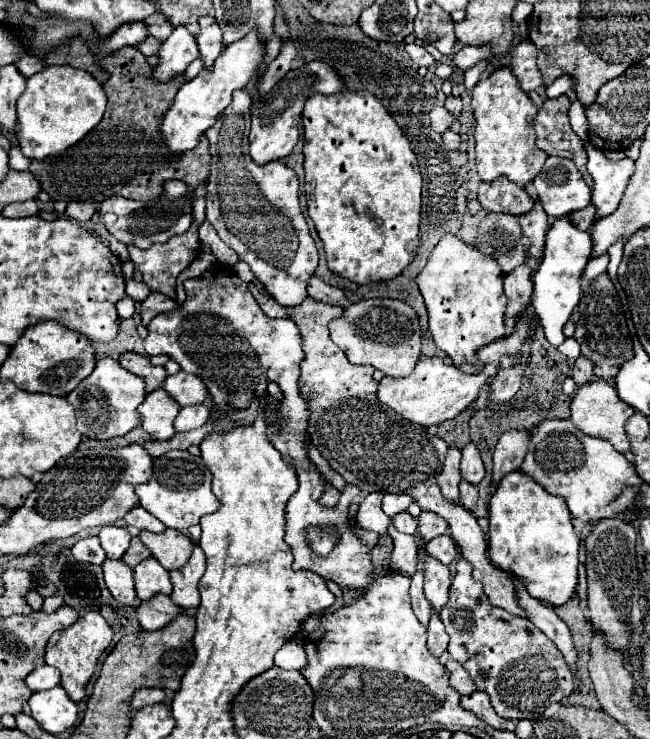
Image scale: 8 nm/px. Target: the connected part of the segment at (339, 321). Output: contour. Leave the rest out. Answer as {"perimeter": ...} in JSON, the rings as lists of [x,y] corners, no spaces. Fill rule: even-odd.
{"perimeter":[[[371,298],[361,300],[357,304],[351,304],[343,310],[343,314],[329,322],[331,340],[345,352],[347,360],[351,364],[369,364],[375,370],[381,370],[385,376],[407,376],[413,372],[419,356],[421,356],[421,330],[415,310],[401,300],[389,300],[389,298]]]}

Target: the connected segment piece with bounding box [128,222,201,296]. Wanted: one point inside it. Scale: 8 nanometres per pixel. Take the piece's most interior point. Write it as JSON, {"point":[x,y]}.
{"point":[160,265]}

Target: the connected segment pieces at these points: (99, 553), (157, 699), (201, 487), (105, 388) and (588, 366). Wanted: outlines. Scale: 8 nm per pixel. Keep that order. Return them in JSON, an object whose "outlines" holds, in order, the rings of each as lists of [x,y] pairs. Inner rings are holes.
{"outlines":[[[[85,538],[85,540],[79,540],[73,548],[71,548],[73,556],[77,562],[87,562],[87,564],[103,564],[105,560],[105,550],[101,548],[99,544],[99,538]]],[[[143,688],[139,692],[135,692],[133,700],[131,700],[131,706],[135,710],[141,710],[145,706],[153,706],[153,704],[163,704],[167,700],[167,694],[165,690],[159,690],[159,688]]],[[[187,450],[167,452],[167,456],[173,460],[173,464],[159,468],[161,474],[155,470],[153,478],[147,484],[139,484],[135,492],[141,500],[141,506],[159,518],[167,528],[187,530],[189,526],[199,524],[201,516],[215,512],[219,508],[219,500],[211,492],[211,472],[205,468],[199,456],[191,456]]],[[[113,358],[97,360],[97,366],[89,378],[85,378],[67,400],[73,404],[77,414],[77,428],[85,438],[91,440],[111,440],[117,436],[125,436],[129,430],[137,428],[141,416],[137,406],[145,400],[145,382],[139,376],[123,370],[123,366]]],[[[579,356],[579,358],[575,360],[573,380],[575,380],[577,386],[583,386],[583,384],[587,384],[587,382],[593,380],[593,364],[591,364],[591,360],[587,360],[587,358],[583,358],[583,356]]]]}

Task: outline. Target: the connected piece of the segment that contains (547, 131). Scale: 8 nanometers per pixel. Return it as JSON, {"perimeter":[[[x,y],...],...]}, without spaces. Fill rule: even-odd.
{"perimeter":[[[559,96],[555,100],[545,100],[537,118],[535,118],[535,134],[537,134],[537,146],[547,152],[549,156],[561,156],[571,158],[577,168],[581,170],[585,182],[591,180],[585,164],[587,164],[587,152],[583,148],[583,142],[569,126],[567,118],[567,96]]]}

